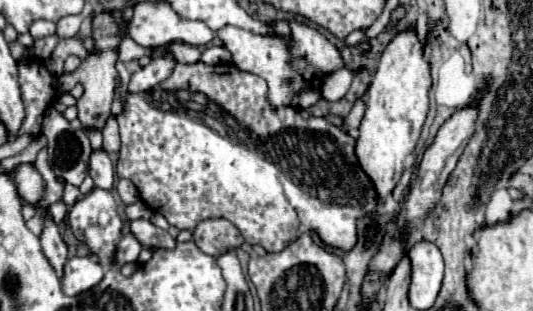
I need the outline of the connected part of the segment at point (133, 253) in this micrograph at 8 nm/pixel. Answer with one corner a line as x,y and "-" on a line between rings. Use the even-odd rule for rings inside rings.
135,234
123,236
121,244
117,246
117,266
123,266
127,262
137,262
137,256
139,256
141,250
143,250
143,246
135,238

